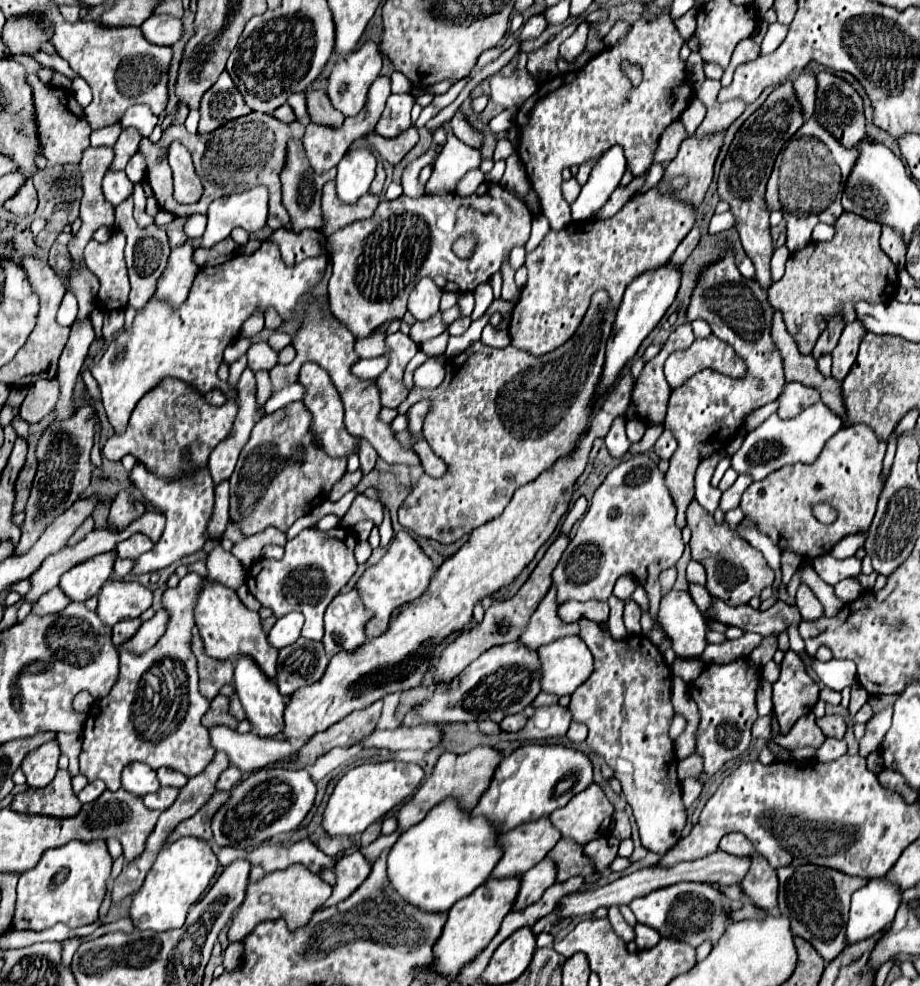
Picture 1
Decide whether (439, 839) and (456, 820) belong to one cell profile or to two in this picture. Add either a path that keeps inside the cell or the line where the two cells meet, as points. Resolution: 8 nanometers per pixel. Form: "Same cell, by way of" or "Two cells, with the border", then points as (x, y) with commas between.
Same cell, by way of (455, 837)

